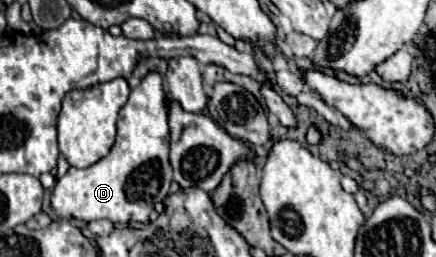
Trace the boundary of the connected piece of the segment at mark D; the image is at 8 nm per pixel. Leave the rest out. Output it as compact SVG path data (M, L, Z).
M149 72L137 88L131 90L127 104L119 112L117 120L117 140L115 146L111 148L109 156L101 158L89 168L69 168L67 174L57 180L53 194L51 194L51 206L53 212L59 218L75 218L81 222L89 220L99 220L107 218L111 222L127 224L127 222L145 222L155 204L159 204L167 194L169 186L173 182L173 168L169 162L169 140L171 140L171 130L169 130L169 98L163 88L163 78L159 72Z

